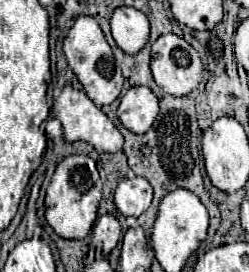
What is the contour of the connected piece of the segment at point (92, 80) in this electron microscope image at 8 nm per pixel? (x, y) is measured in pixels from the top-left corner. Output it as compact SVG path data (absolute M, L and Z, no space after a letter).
M77 16L75 24L71 26L65 42L63 42L63 52L67 56L67 64L73 70L73 74L79 78L79 82L83 84L87 96L97 104L97 106L105 106L111 104L121 88L123 88L123 76L115 74L115 58L113 58L113 50L107 44L99 24L95 22L95 18L91 16Z

